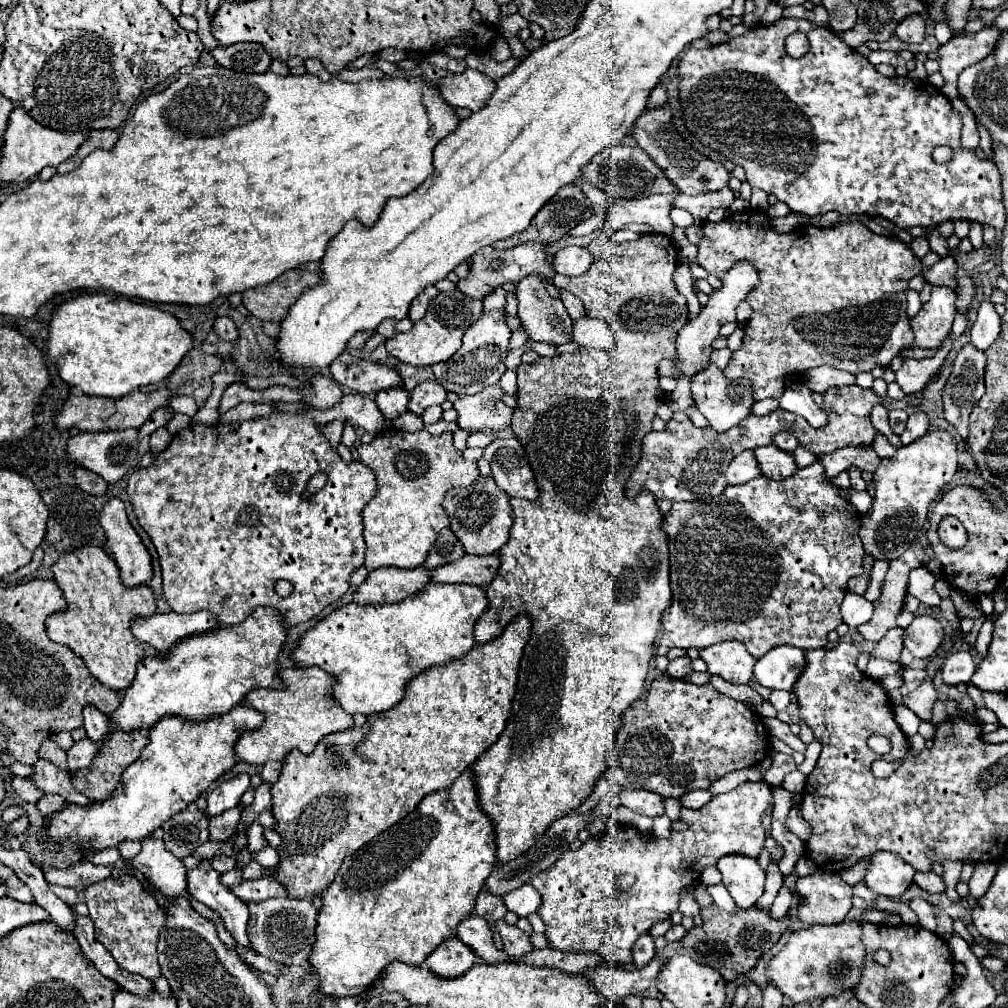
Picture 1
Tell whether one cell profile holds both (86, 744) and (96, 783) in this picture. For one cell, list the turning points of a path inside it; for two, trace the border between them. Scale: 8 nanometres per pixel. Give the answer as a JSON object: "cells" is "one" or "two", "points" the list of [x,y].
{"cells":"two","points":[[72,772],[78,771],[79,769],[87,768],[91,764],[93,757],[95,757],[95,755],[98,753],[98,750],[101,749],[102,743]]}

